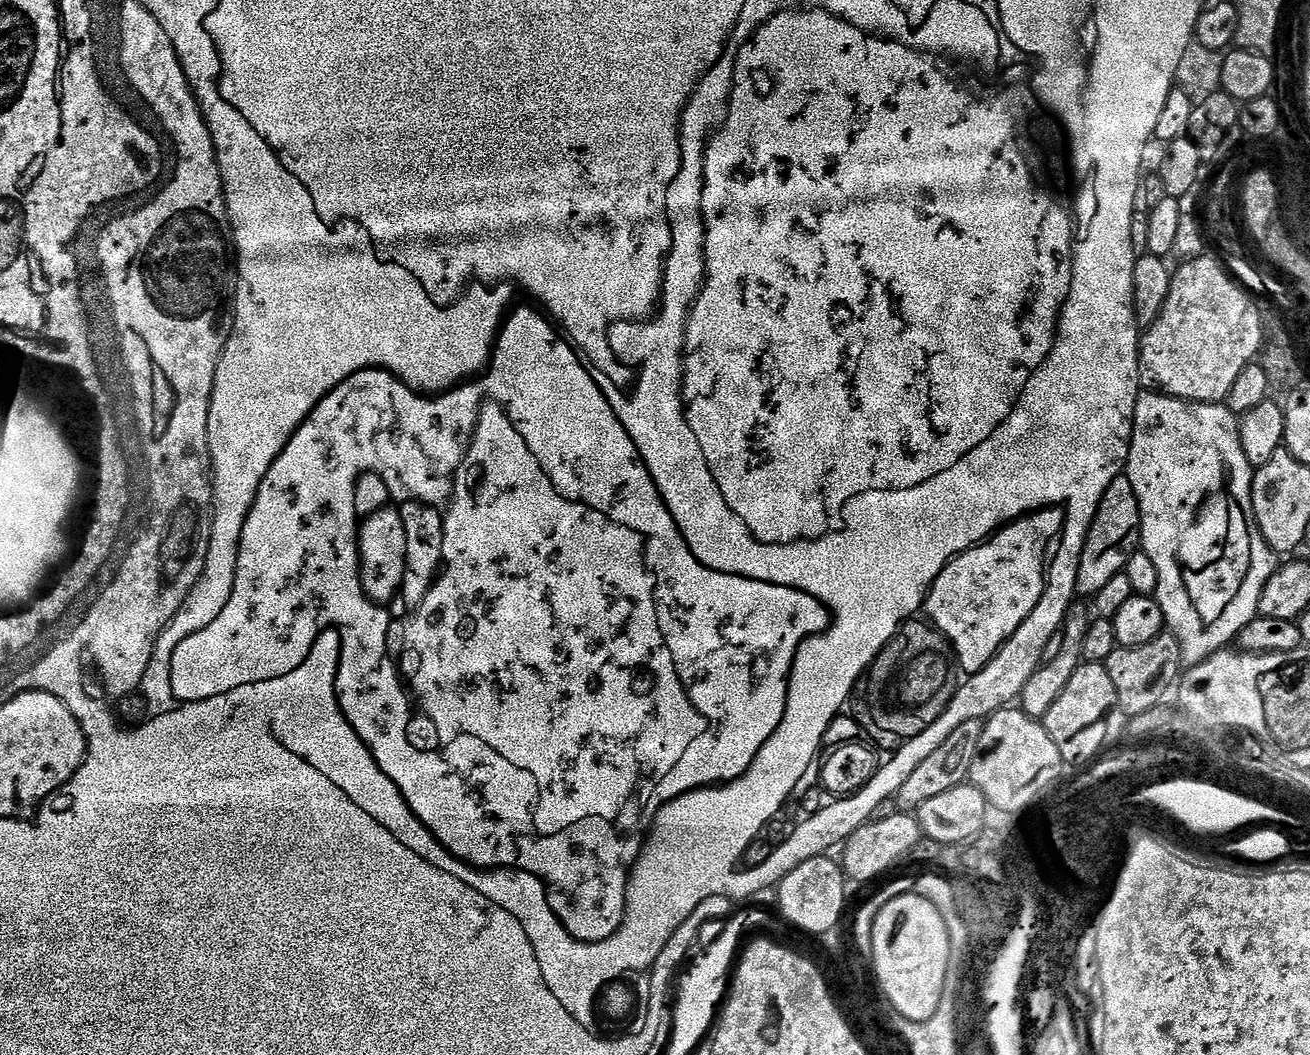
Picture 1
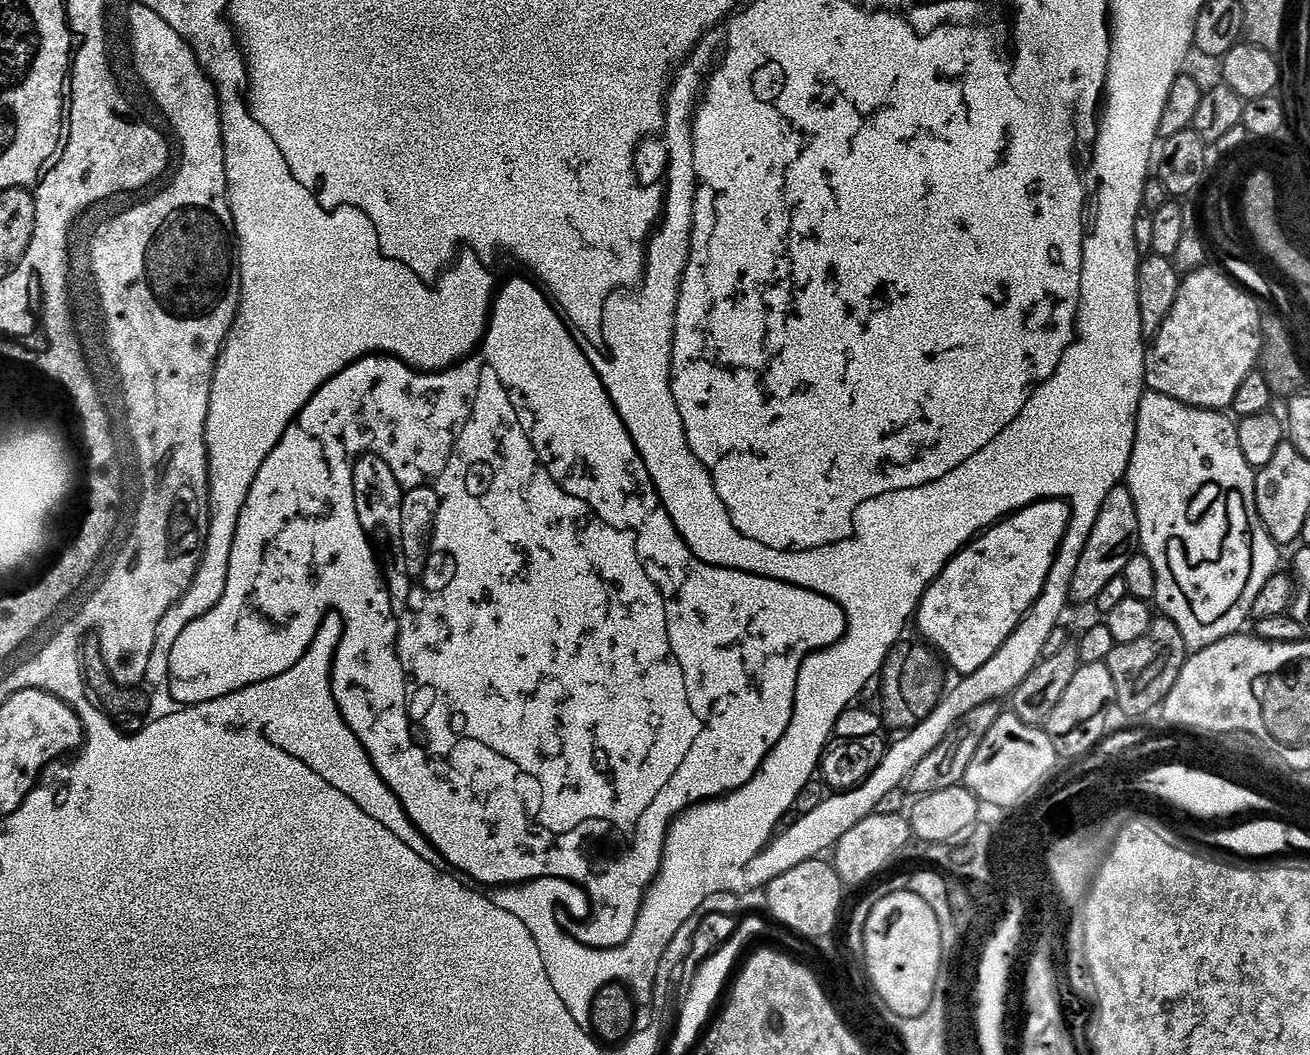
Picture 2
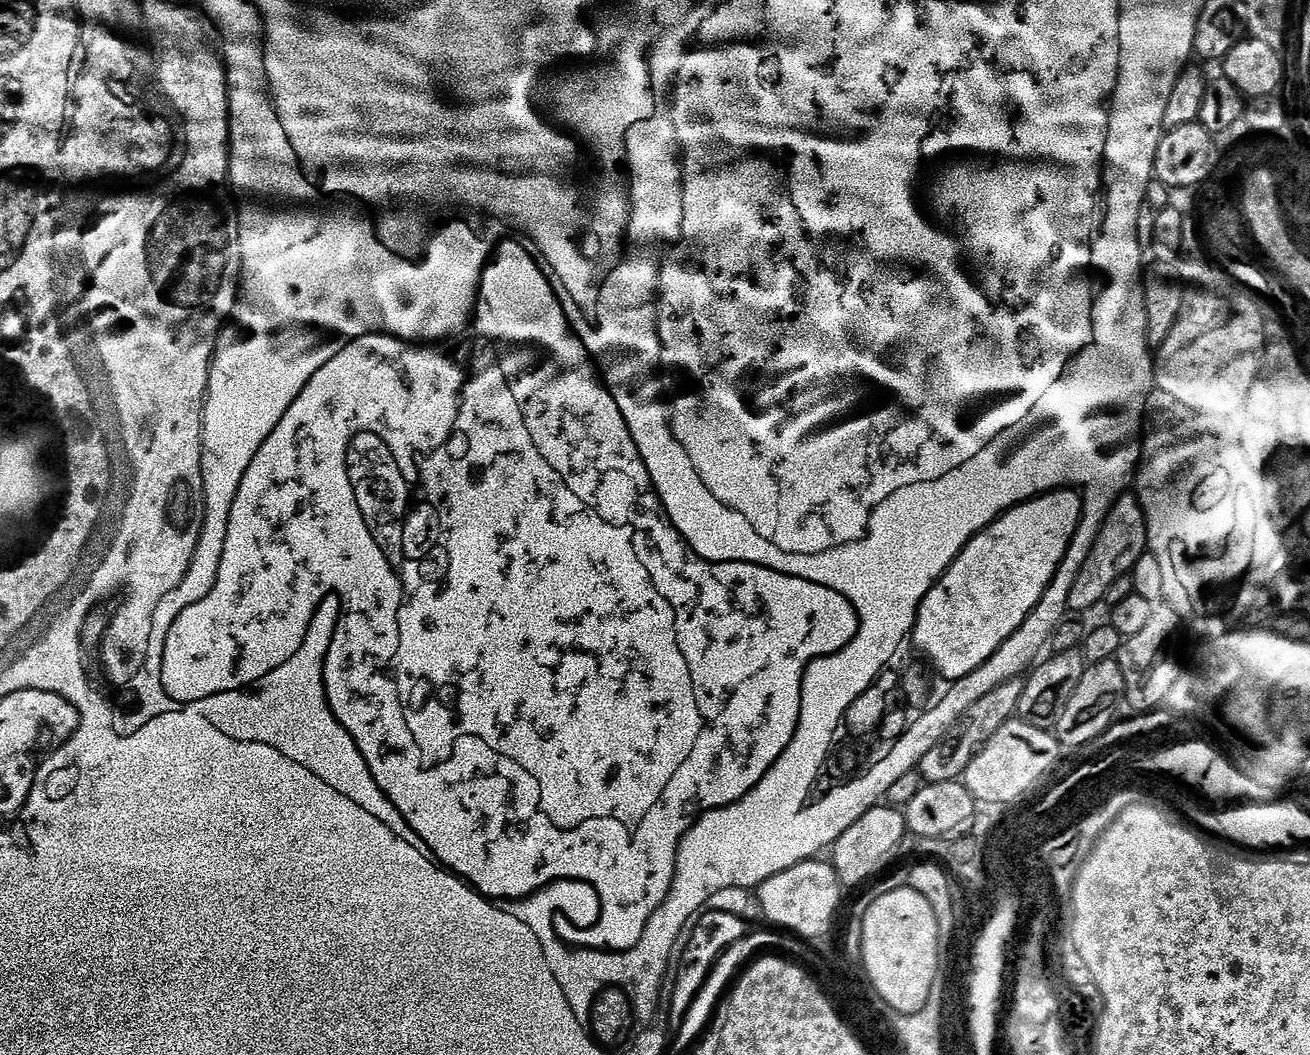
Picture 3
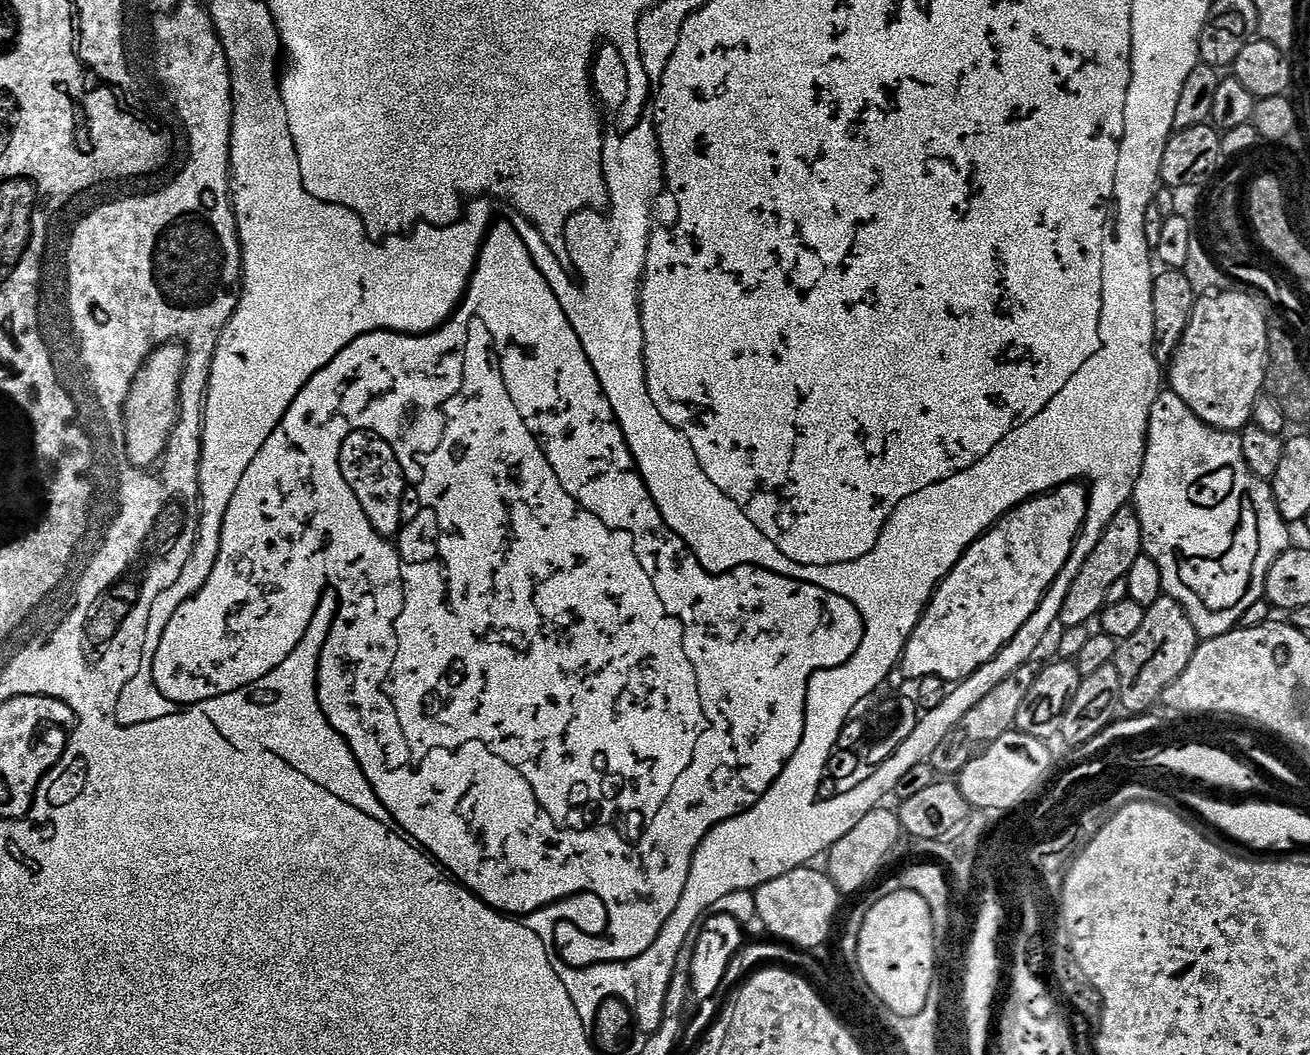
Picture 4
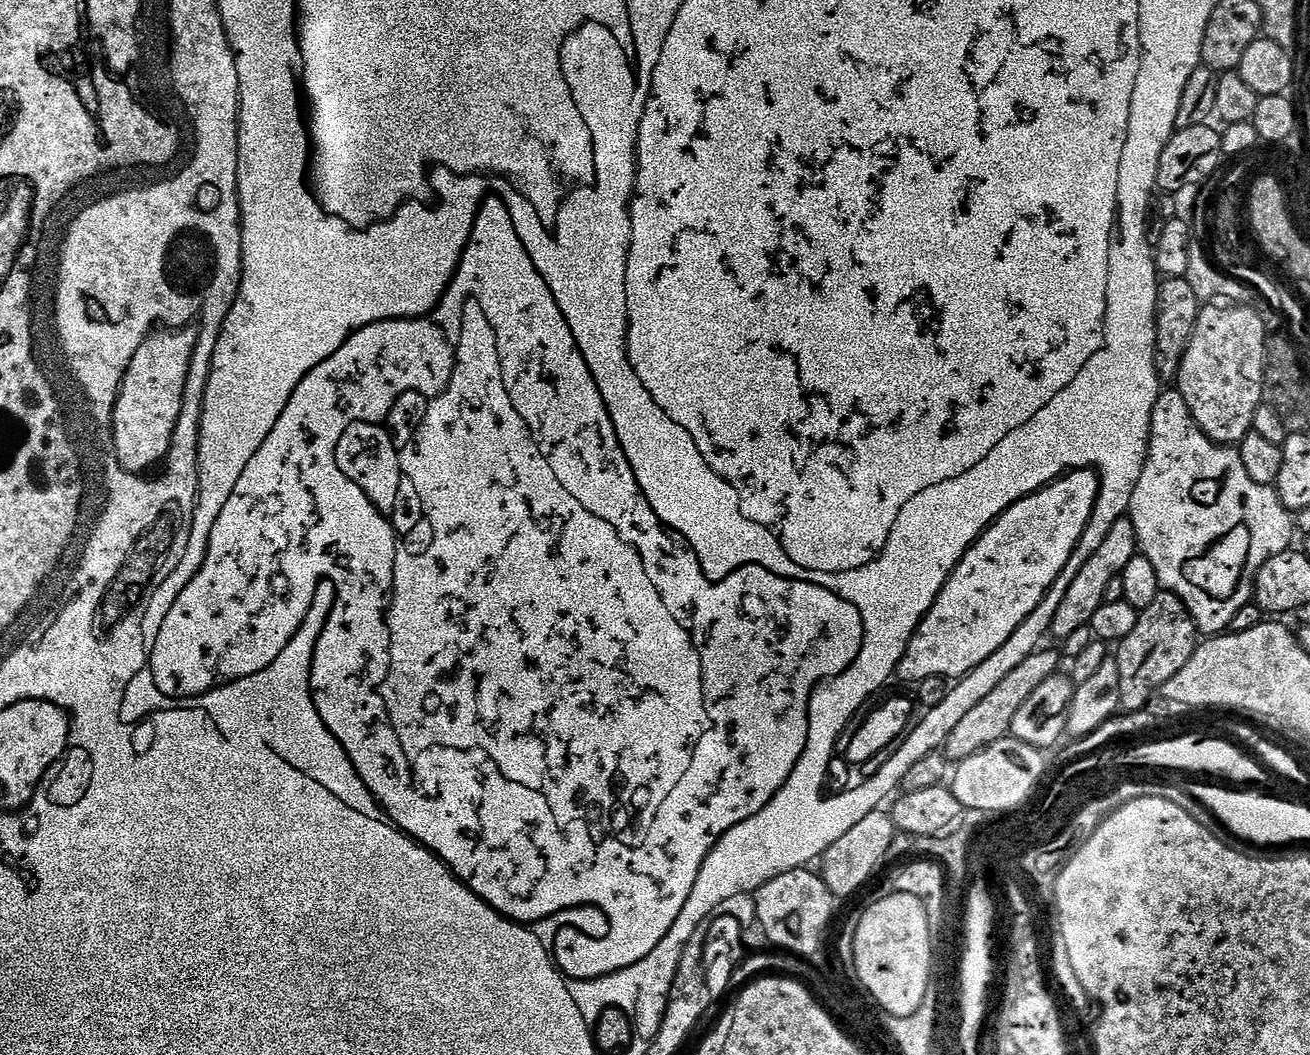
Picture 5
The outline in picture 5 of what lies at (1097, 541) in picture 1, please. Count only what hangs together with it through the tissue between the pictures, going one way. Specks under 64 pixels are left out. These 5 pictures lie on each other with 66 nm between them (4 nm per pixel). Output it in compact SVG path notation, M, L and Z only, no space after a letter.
M1125 518L1114 522L1110 526L1110 534L1106 534L1106 539L1102 541L1102 546L1090 554L1090 558L1082 565L1082 570L1074 574L1074 582L1070 582L1070 590L1066 590L1066 598L1062 598L1062 603L1058 605L1058 614L1054 614L1051 635L1057 636L1057 641L1063 642L1074 634L1074 630L1082 630L1089 627L1094 618L1094 613L1105 604L1106 586L1116 576L1121 576L1126 570L1126 566L1138 554L1136 542L1136 531L1131 519Z

